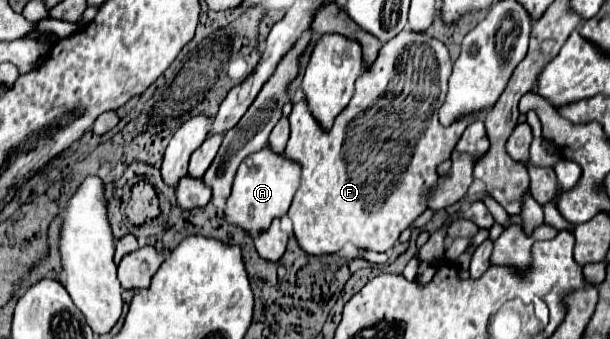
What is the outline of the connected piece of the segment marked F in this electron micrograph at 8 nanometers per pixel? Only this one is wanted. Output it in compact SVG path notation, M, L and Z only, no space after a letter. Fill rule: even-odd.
M400 32L396 38L392 38L382 46L376 62L368 70L364 70L364 74L358 78L356 92L350 104L342 114L336 116L330 132L324 132L318 126L318 122L308 112L306 102L294 104L294 110L290 114L290 140L286 144L284 156L290 158L292 162L298 162L302 174L300 174L300 188L288 210L288 216L294 224L294 236L300 248L306 250L306 254L314 254L314 256L338 254L348 242L352 242L360 250L388 252L396 244L400 232L408 228L426 210L424 194L438 180L436 166L450 158L464 128L470 122L474 122L478 116L484 118L484 114L474 114L470 118L466 116L448 128L444 128L438 122L438 112L434 110L436 104L438 110L444 104L444 100L440 102L440 98L442 98L442 88L446 94L446 82L450 70L452 70L452 62L448 56L448 48L442 42L430 38L428 34L418 36L412 32Z

